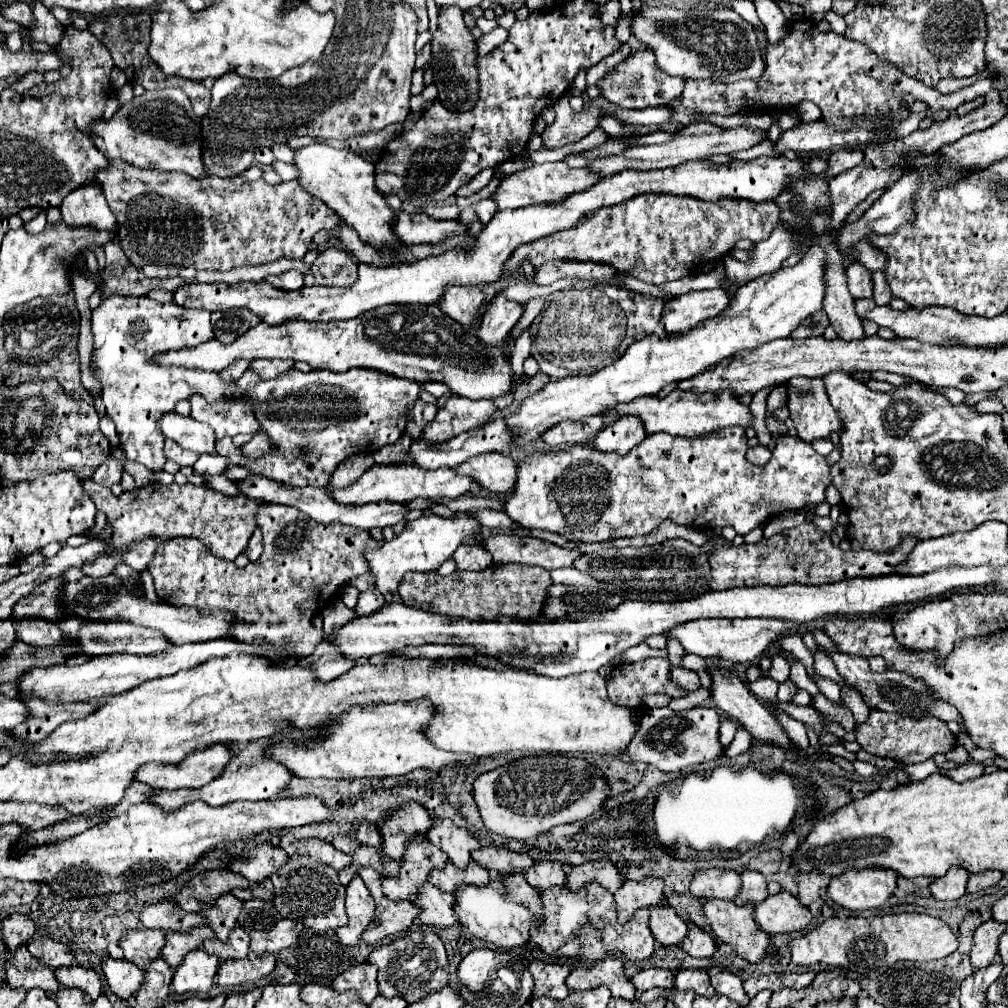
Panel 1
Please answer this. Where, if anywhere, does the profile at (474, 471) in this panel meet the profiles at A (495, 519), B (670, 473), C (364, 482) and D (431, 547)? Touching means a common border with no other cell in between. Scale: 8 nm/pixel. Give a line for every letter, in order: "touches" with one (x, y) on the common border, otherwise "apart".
A: apart
B: touches (515, 475)
C: touches (466, 475)
D: apart

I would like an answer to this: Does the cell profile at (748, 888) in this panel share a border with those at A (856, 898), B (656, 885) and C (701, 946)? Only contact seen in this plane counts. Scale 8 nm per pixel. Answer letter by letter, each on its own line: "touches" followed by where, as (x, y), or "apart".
A: apart
B: apart
C: apart

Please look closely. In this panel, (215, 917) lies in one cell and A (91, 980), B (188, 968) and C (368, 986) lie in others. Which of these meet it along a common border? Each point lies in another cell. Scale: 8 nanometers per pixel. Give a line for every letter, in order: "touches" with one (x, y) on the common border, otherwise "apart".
A: apart
B: apart
C: apart

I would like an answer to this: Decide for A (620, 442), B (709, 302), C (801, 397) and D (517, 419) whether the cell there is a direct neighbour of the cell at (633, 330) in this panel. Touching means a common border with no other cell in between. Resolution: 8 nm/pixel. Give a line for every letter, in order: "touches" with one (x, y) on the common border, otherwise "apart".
A: apart
B: touches (659, 318)
C: apart
D: touches (647, 335)

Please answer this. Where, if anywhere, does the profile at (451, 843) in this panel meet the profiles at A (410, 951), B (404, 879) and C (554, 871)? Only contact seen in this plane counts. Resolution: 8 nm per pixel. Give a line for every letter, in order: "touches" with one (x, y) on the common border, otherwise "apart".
A: apart
B: touches (437, 846)
C: apart

